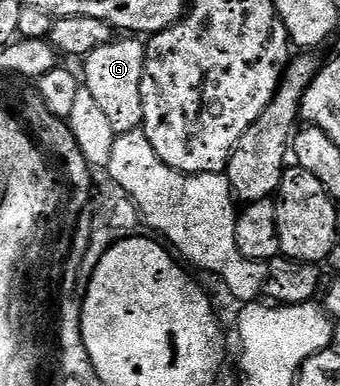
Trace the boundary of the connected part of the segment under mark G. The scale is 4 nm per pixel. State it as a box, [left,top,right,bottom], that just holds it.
[83,36,146,135]

